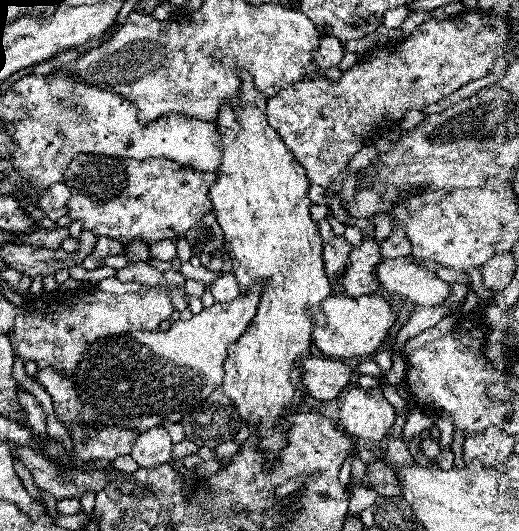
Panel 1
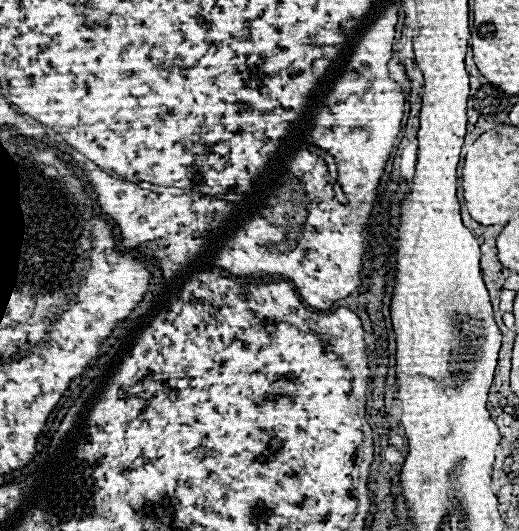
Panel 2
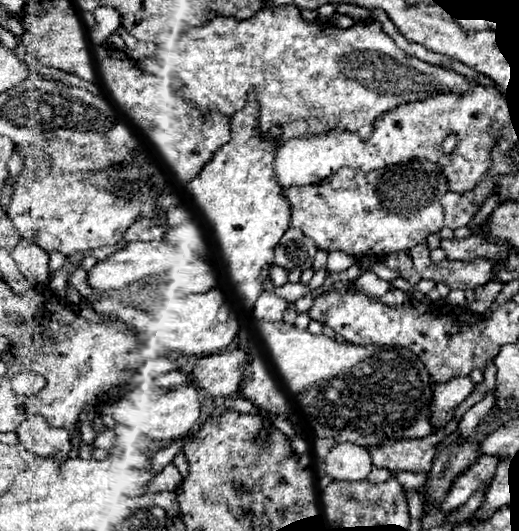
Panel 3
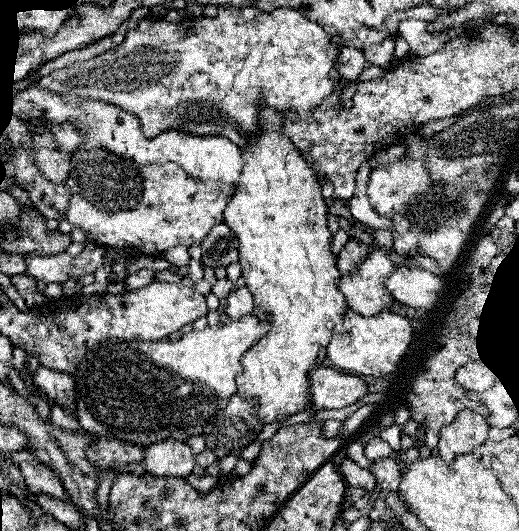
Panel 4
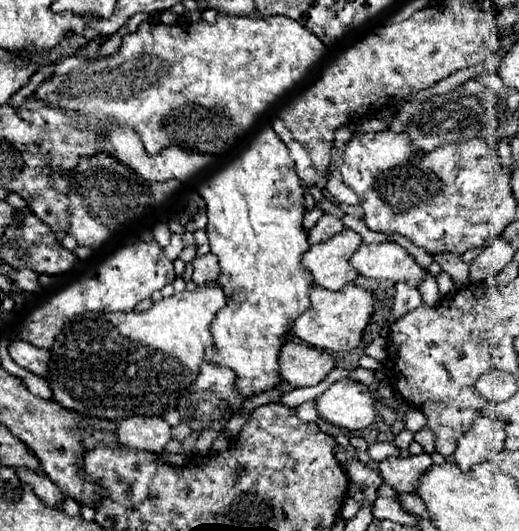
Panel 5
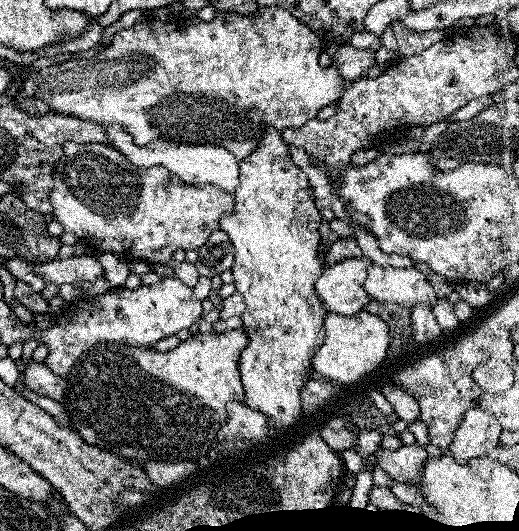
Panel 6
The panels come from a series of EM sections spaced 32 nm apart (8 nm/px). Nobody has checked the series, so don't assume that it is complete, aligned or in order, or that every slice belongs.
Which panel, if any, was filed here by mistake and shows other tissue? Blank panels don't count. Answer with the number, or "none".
2

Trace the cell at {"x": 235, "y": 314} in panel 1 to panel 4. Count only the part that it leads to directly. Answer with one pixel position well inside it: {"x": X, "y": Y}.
{"x": 138, "y": 391}

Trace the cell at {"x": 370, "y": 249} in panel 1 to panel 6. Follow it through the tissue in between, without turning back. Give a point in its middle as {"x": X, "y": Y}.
{"x": 342, "y": 289}

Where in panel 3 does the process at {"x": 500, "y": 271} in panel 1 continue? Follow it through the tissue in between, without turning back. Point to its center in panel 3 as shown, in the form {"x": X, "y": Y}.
{"x": 32, "y": 264}

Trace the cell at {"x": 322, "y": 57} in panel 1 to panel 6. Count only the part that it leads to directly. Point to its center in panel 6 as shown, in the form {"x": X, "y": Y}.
{"x": 350, "y": 64}

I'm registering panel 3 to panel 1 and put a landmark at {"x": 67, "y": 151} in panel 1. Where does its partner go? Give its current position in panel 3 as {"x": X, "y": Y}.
{"x": 441, "y": 161}

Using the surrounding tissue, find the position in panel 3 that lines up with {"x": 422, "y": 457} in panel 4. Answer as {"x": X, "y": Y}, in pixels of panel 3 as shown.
{"x": 89, "y": 459}

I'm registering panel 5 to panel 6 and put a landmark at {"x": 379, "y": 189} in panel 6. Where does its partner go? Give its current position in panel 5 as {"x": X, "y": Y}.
{"x": 364, "y": 167}

